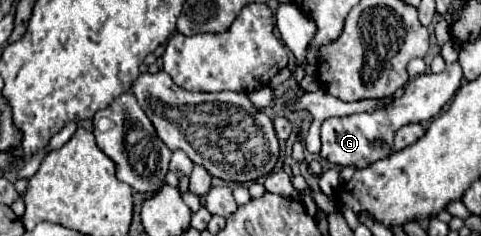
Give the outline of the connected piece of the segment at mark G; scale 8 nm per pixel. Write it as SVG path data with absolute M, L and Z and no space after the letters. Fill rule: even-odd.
M448 41L442 47L442 51L446 51L446 69L438 75L426 73L412 79L404 87L404 95L394 99L392 105L388 105L388 109L376 109L372 113L354 113L346 117L326 119L320 129L320 135L322 135L320 155L334 165L342 165L342 167L352 165L362 169L392 153L392 139L400 127L408 123L426 123L432 117L436 117L444 109L444 105L454 97L456 89L462 83L462 69L458 65L460 47L454 41Z

